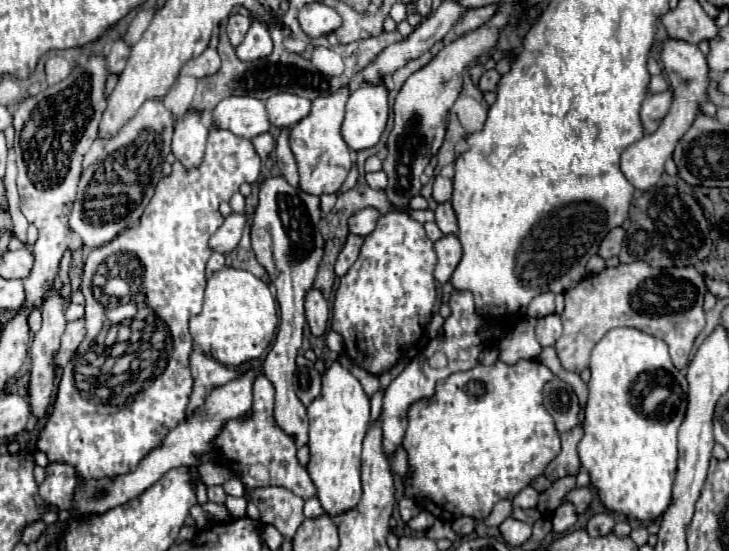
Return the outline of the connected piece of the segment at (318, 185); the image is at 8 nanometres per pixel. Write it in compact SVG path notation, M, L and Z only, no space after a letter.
M342 86L328 96L319 96L312 102L310 116L306 116L306 120L300 120L290 132L290 148L296 156L300 172L300 190L306 194L336 194L352 168L350 150L346 148L346 142L340 136L348 96L348 86Z

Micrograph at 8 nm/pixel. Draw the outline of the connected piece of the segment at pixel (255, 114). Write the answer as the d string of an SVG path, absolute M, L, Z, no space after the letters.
M228 96L212 112L218 128L226 128L242 138L254 138L270 130L266 104L252 96Z

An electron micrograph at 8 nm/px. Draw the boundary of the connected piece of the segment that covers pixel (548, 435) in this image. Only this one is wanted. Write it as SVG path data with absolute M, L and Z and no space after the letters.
M522 360L514 366L506 366L502 362L494 362L490 366L486 364L478 364L476 368L472 370L466 370L466 372L456 372L452 376L448 376L446 380L438 382L438 388L436 388L436 394L430 396L430 398L424 398L424 400L418 400L410 406L408 410L408 430L406 430L406 436L404 436L404 442L402 446L406 448L408 452L408 476L404 480L404 494L412 500L416 500L422 508L426 508L430 514L434 514L438 520L446 520L446 522L452 522L460 516L468 516L468 518L474 518L474 520L486 520L488 514L492 512L492 506L502 500L502 498L514 498L522 488L526 488L536 476L544 474L546 466L554 460L554 456L558 456L560 452L560 434L558 430L554 428L554 420L552 416L546 412L546 408L542 406L542 386L546 384L546 380L552 380L554 374L540 362L534 362L534 360Z

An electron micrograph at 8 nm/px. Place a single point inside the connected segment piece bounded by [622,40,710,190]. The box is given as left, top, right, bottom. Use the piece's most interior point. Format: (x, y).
(643, 163)

